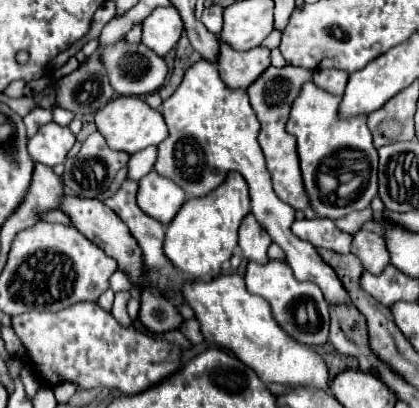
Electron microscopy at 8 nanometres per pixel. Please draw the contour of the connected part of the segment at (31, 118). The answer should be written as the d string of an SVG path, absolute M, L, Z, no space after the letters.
M37 107L37 109L31 111L27 117L23 117L23 121L25 121L25 125L27 125L27 135L29 135L29 137L35 135L41 125L53 121L51 111L53 111L53 109L41 109L41 107Z

